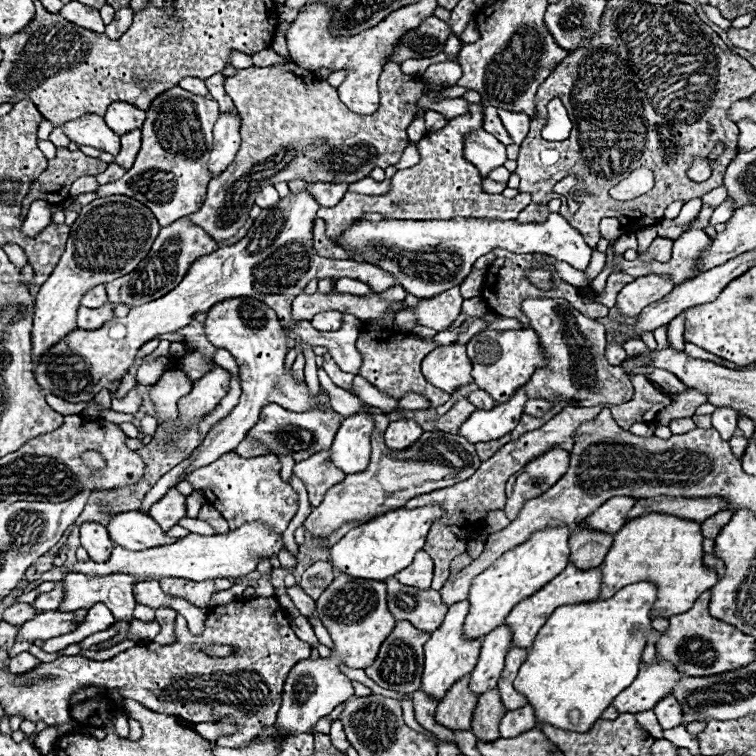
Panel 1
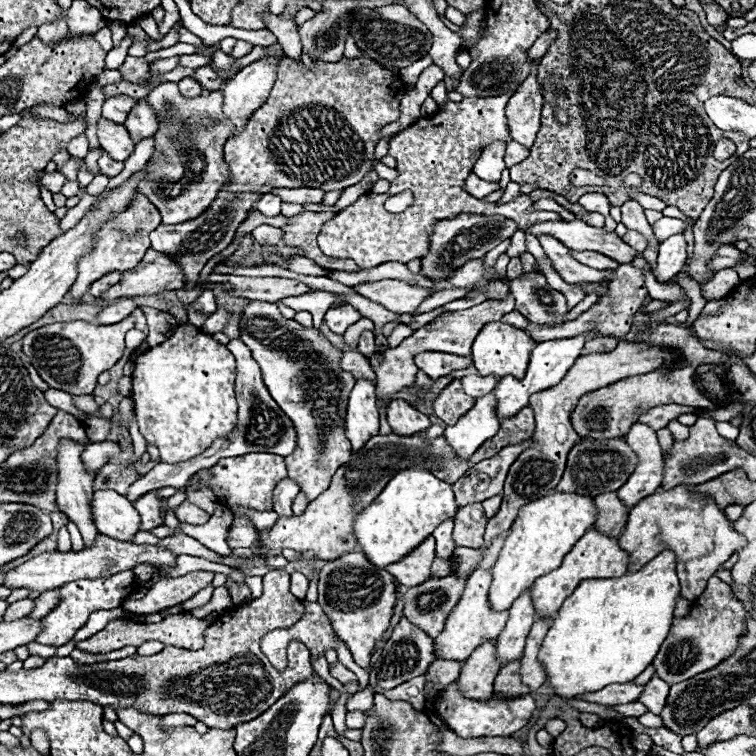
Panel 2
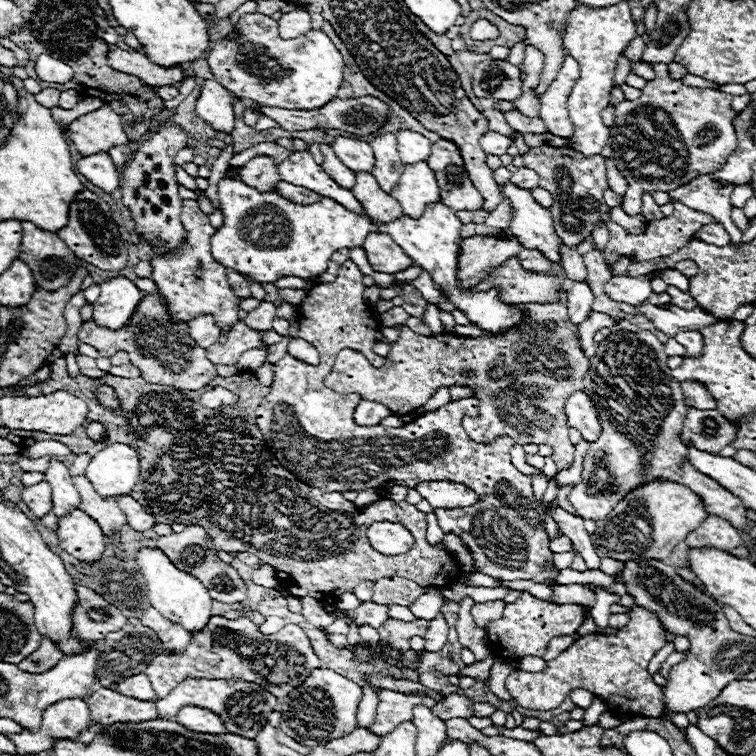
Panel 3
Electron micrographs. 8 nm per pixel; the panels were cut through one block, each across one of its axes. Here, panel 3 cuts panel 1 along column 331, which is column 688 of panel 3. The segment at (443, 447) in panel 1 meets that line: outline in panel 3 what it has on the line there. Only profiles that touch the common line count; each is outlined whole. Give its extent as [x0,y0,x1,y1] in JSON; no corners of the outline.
[592,380,718,560]

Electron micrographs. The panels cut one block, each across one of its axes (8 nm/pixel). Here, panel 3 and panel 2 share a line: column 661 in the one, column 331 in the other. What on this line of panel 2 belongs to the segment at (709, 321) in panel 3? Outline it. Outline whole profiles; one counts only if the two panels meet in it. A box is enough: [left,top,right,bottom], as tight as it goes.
[326,304,362,334]

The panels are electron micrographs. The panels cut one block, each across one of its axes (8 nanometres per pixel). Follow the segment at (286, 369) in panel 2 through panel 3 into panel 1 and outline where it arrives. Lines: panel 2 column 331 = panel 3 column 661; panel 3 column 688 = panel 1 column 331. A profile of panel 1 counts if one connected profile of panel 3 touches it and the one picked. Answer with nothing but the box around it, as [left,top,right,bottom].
[294,452,344,506]

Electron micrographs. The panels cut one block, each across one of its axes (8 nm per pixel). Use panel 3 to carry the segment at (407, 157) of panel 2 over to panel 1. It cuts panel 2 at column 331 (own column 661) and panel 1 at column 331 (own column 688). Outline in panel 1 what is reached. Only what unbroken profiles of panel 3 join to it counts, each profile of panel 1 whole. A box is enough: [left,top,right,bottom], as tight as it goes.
[318,104,532,238]

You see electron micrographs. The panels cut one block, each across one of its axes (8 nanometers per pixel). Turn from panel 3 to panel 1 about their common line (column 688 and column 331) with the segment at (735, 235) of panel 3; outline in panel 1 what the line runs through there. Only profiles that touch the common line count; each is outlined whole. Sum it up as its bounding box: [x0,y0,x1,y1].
[308,182,348,208]

